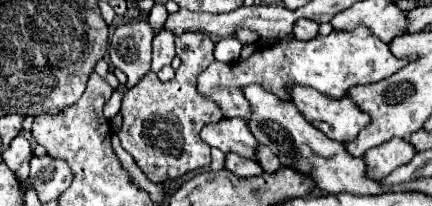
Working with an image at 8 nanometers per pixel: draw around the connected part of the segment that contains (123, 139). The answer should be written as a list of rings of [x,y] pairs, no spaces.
[[[202,32],[180,34],[176,36],[176,56],[182,64],[170,82],[160,82],[158,76],[150,72],[124,94],[120,110],[124,116],[124,124],[118,132],[120,144],[134,156],[136,164],[154,184],[162,184],[208,166],[210,146],[200,140],[200,130],[204,124],[224,118],[216,102],[202,96],[196,88],[200,72],[214,62],[214,42]]]

